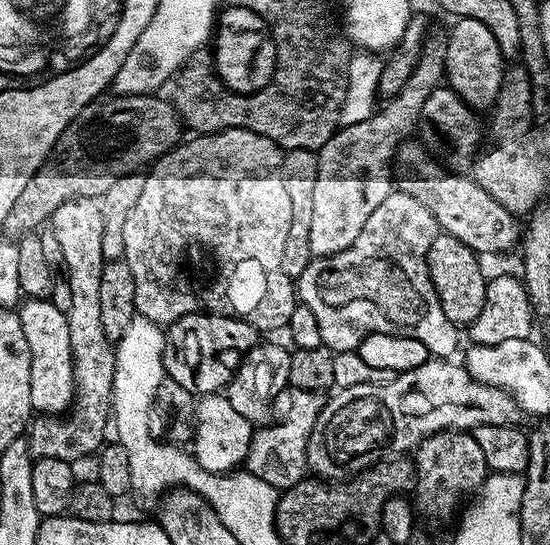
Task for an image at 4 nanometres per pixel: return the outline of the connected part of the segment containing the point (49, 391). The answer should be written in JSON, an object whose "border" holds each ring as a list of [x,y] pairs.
{"border":[[[49,298],[26,299],[20,305],[19,315],[23,322],[23,334],[27,338],[27,346],[31,350],[31,402],[34,409],[41,414],[68,413],[73,407],[77,391],[73,381],[68,315],[59,311]]]}

